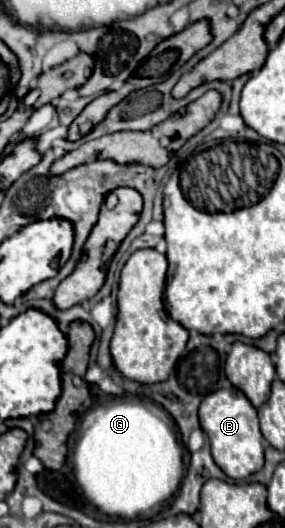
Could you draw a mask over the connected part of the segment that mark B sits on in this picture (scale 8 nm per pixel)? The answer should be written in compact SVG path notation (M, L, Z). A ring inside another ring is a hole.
M221 388L205 395L199 408L201 428L209 436L211 454L217 466L229 478L247 478L249 474L261 470L263 466L263 434L259 430L257 410L249 398L237 388Z

